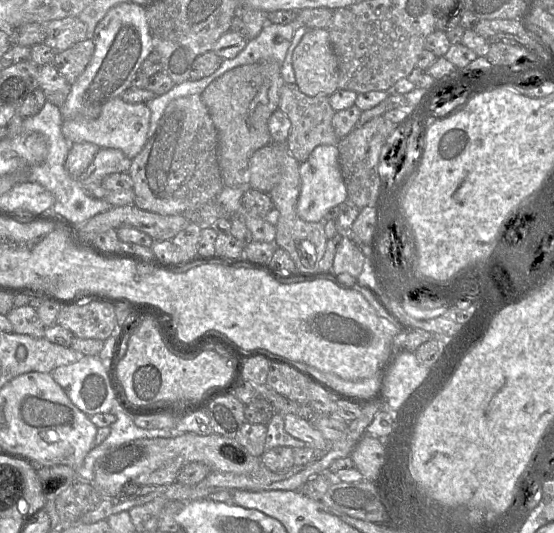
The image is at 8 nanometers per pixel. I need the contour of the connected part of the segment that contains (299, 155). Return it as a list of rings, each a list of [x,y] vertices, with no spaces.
[[[285,83],[280,91],[279,109],[291,122],[291,130],[286,141],[286,147],[299,163],[306,161],[312,151],[319,145],[337,146],[339,139],[332,126],[332,118],[335,111],[329,103],[329,97],[309,97],[300,91],[296,83]]]

